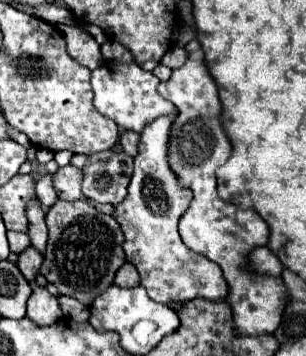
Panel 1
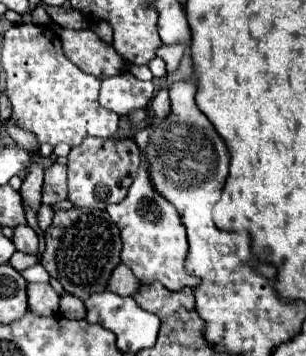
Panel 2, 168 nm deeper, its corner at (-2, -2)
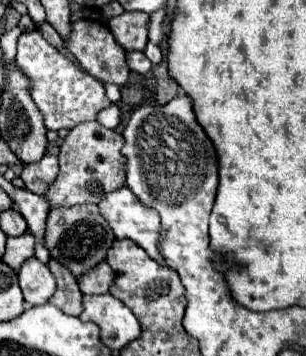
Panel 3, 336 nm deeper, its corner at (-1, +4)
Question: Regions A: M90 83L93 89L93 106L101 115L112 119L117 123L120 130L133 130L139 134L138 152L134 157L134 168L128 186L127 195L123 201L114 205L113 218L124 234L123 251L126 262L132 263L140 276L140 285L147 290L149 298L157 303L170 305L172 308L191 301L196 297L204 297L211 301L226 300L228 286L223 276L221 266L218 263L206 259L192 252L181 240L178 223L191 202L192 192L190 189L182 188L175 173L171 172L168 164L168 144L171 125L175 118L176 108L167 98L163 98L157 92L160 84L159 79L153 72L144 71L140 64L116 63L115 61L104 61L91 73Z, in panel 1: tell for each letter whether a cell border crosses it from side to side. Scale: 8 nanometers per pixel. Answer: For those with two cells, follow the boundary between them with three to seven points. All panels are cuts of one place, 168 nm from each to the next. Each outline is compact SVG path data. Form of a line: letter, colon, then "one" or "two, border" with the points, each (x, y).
A: two, border (174, 115), (162, 114), (155, 117), (140, 134)

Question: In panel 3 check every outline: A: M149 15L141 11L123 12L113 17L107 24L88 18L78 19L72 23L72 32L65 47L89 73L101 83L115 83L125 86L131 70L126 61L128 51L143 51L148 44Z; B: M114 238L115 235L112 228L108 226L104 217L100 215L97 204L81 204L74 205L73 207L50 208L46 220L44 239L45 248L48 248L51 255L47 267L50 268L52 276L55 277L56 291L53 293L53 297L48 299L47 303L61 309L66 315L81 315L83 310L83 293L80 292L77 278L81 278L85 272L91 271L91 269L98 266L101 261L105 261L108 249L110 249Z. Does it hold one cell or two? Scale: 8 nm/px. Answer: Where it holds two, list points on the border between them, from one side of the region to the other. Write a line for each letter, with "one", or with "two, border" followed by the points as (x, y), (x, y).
A: two, border (107, 24), (113, 38), (127, 51)
B: two, border (51, 255), (73, 276), (77, 277)

